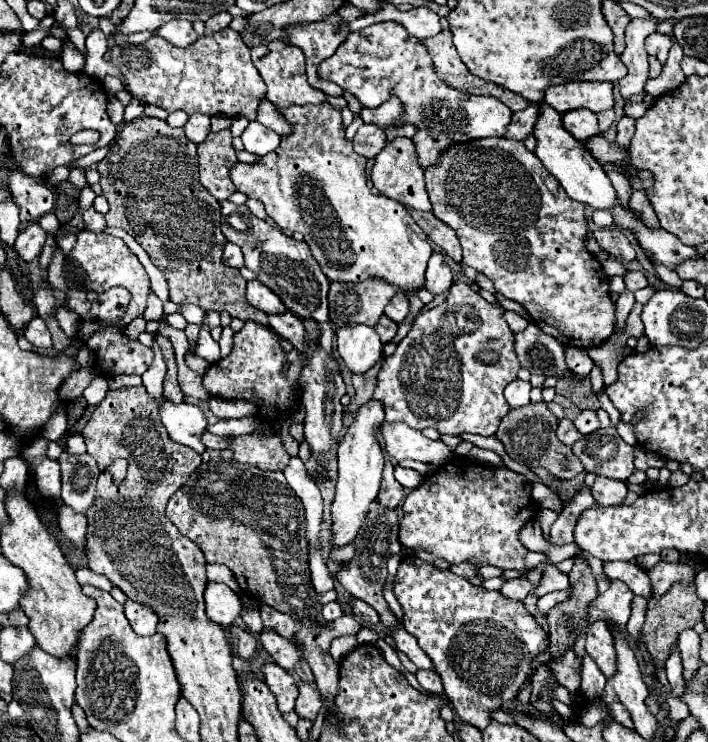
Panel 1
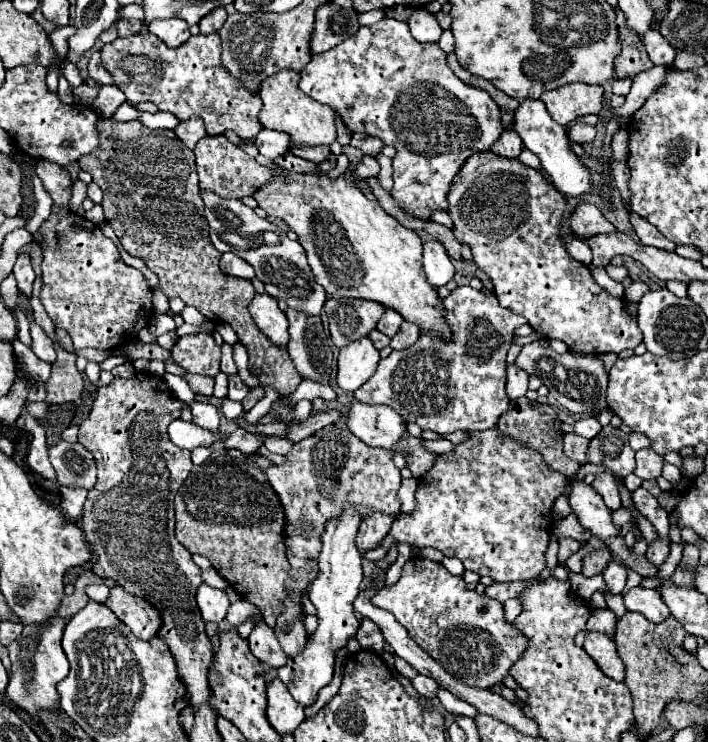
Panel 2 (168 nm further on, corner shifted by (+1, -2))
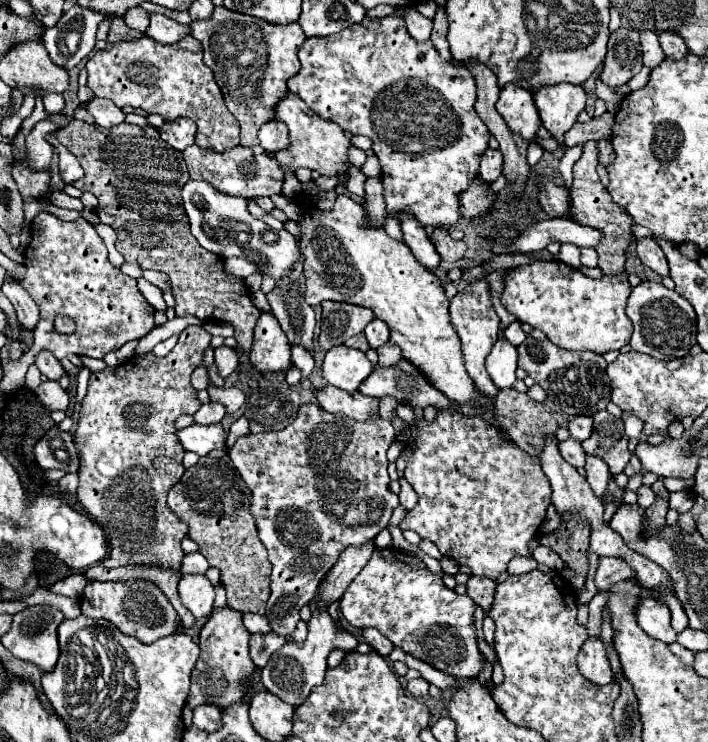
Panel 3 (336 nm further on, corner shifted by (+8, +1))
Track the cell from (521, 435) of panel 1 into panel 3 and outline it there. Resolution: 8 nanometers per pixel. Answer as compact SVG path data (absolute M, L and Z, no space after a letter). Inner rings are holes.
M514 388L498 392L498 396L494 400L494 420L502 426L506 436L512 442L516 442L516 446L520 446L520 450L524 450L530 456L538 456L540 450L544 448L544 436L556 434L556 430L558 430L556 420L552 418L550 412L544 410L544 406L540 402L534 402L532 398L528 398L528 394L516 392Z

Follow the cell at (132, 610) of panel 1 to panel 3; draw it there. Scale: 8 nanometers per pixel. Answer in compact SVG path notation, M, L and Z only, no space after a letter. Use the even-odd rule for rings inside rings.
M143 579L114 580L114 582L98 582L92 580L86 584L80 596L82 614L88 618L104 618L120 628L122 634L134 636L144 644L152 644L162 636L170 636L180 628L180 618L172 608L170 600L154 582Z

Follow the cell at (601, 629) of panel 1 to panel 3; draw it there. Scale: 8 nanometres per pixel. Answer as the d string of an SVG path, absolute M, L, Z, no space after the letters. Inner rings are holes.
M588 638L578 654L578 670L580 674L594 684L610 684L612 670L602 646L600 638Z

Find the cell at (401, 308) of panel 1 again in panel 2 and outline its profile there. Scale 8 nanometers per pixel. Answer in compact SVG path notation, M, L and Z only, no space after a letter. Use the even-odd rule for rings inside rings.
M387 309L385 315L379 319L377 329L389 337L393 337L399 331L399 325L403 323L403 317L399 317L399 313L395 313L393 309Z

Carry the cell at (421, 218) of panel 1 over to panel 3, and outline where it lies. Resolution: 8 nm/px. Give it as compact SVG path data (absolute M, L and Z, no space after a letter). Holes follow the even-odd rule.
M434 228L430 240L432 240L436 252L440 254L440 258L442 258L444 262L456 262L456 260L464 258L466 244L452 240L450 234L448 234L448 228Z

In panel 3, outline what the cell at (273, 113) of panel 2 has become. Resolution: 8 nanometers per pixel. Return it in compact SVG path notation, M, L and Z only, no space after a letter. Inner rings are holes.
M288 92L284 100L278 102L276 106L276 120L284 122L290 130L290 148L276 152L276 160L286 169L286 178L283 184L283 194L288 198L293 198L301 192L301 183L297 180L294 172L298 166L316 170L320 176L338 176L344 174L348 180L348 170L350 170L350 160L348 160L348 150L350 150L350 140L344 136L344 132L328 122L316 116L296 94Z

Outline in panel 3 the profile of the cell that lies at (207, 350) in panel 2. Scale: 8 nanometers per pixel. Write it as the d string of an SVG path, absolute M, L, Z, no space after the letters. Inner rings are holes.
M188 326L180 332L178 336L178 344L172 348L172 352L164 358L158 358L154 356L154 352L146 352L146 354L134 354L130 360L122 362L120 366L116 368L104 368L102 372L92 372L90 374L90 380L88 380L88 394L82 402L82 408L78 412L78 424L76 424L76 432L74 432L74 438L76 438L76 446L80 450L80 470L78 470L78 476L80 476L80 486L76 490L78 494L78 500L82 502L86 514L90 518L94 518L100 526L104 526L104 532L108 536L108 542L110 542L110 552L108 556L102 560L102 564L106 568L118 568L118 566L128 566L128 564L146 564L146 566L162 566L162 568L174 568L178 570L180 568L180 562L184 558L184 552L182 552L182 546L180 542L186 538L186 532L188 532L188 524L180 522L180 518L176 518L176 514L172 514L172 510L168 508L166 504L166 496L170 492L170 488L182 478L184 474L184 466L182 466L182 456L184 456L184 448L180 446L180 440L176 438L176 432L174 432L174 420L182 414L196 414L196 410L202 406L200 400L198 400L198 392L192 388L190 384L190 374L192 370L202 362L202 356L204 356L204 350L208 348L212 336L202 328L202 326Z

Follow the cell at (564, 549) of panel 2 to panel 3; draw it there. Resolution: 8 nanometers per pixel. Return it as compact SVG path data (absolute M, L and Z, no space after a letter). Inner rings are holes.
M538 546L538 548L532 552L532 558L534 558L536 562L546 564L546 566L548 566L550 570L554 570L554 572L558 572L558 570L564 568L564 562L560 560L560 556L558 556L554 550L546 548L546 546Z

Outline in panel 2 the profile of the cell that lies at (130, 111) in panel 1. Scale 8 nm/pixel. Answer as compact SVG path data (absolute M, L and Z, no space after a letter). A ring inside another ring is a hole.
M139 111L139 121L151 129L173 129L175 125L179 125L179 119L171 113L163 113L159 111L157 115L151 115L147 111Z

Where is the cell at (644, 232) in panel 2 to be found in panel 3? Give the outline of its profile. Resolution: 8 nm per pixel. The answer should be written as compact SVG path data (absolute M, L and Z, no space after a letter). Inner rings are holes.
M650 238L638 240L638 248L636 250L638 250L638 258L642 260L644 266L652 268L662 278L668 276L668 262L664 258L662 248L654 240L650 240Z

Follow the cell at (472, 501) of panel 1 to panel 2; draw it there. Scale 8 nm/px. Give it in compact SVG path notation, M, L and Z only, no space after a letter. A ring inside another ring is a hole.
M497 429L471 433L471 439L457 445L455 453L439 455L433 469L419 479L415 493L415 511L401 513L393 521L389 535L397 543L415 547L435 547L445 557L457 557L465 569L489 575L495 581L533 579L545 569L545 549L551 531L553 501L563 495L567 477L551 471L539 453L527 449L521 441L501 437Z

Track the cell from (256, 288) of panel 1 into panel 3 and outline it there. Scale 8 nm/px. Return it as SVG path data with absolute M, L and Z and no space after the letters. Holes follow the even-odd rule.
M262 312L256 330L254 344L250 350L250 364L260 372L286 372L292 364L290 360L290 342L282 332L276 318L268 312Z

